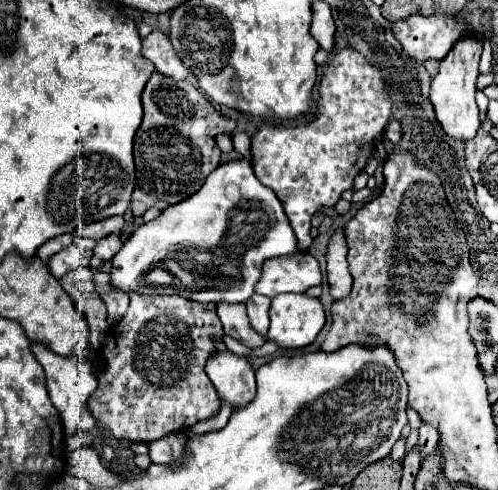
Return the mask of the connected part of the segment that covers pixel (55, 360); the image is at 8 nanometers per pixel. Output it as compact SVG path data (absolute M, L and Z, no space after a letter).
M32 343L32 351L38 359L38 363L44 367L46 373L46 381L48 381L48 395L50 401L54 403L54 407L60 411L62 415L62 423L64 423L64 431L68 437L76 435L78 431L92 431L94 433L94 445L104 443L102 433L98 431L96 419L94 415L88 411L88 399L90 395L96 391L98 387L98 379L96 373L90 367L90 349L78 349L74 353L74 357L62 357L62 355L54 355L52 351L48 351L44 345L40 343Z

